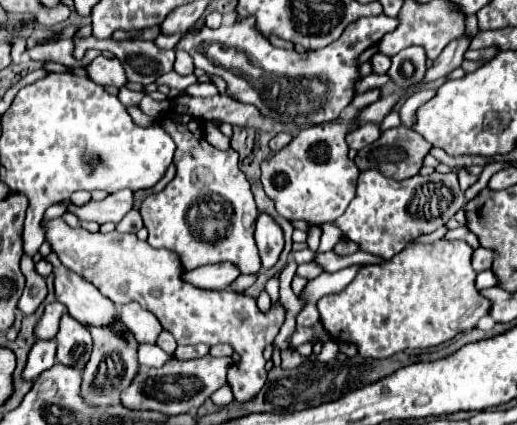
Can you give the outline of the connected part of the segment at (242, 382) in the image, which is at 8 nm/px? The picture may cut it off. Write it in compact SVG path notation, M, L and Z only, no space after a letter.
M63 218L43 222L43 230L51 252L59 256L65 268L91 280L91 284L117 306L139 302L145 310L157 316L161 326L175 336L177 344L231 344L235 352L241 354L241 362L234 363L227 374L235 400L247 402L263 388L267 380L263 348L273 342L285 320L285 310L281 304L273 306L267 314L261 314L251 296L235 294L231 290L195 290L195 286L187 286L179 278L183 266L175 254L169 250L157 250L147 242L141 242L135 234L121 234L117 230L109 234L91 234L81 226L67 226Z

